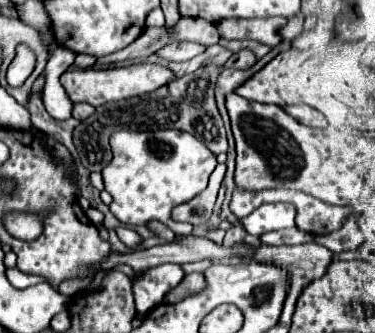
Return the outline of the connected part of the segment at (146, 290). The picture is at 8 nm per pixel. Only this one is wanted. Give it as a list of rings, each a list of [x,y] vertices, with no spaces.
[[[163,264],[155,266],[153,270],[141,272],[133,280],[133,296],[135,306],[141,316],[153,310],[157,304],[163,302],[169,290],[173,290],[183,280],[183,270],[177,264]]]

